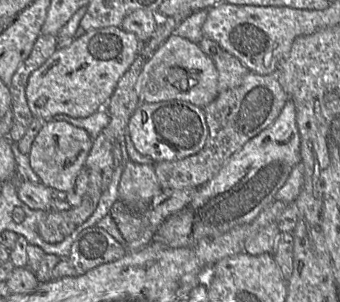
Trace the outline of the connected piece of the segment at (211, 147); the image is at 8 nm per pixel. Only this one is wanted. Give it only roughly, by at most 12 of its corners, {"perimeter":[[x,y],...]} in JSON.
{"perimeter":[[278,71],[249,72],[203,108],[196,154],[155,164],[162,189],[199,188],[288,100]]}

